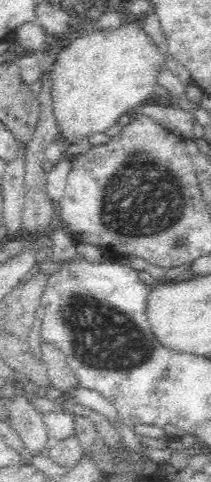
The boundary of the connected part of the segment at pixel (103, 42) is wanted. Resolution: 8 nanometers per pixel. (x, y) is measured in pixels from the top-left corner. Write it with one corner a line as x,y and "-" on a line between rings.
135,22
124,23
117,30
96,31
77,38
69,44
55,62
52,78
52,108
53,119
57,124
59,141
65,143
62,149
69,149
81,141
87,141
93,135
107,133
120,117
127,115
132,109
145,103
154,94
156,71
162,67
159,52
149,37
141,29
141,24

